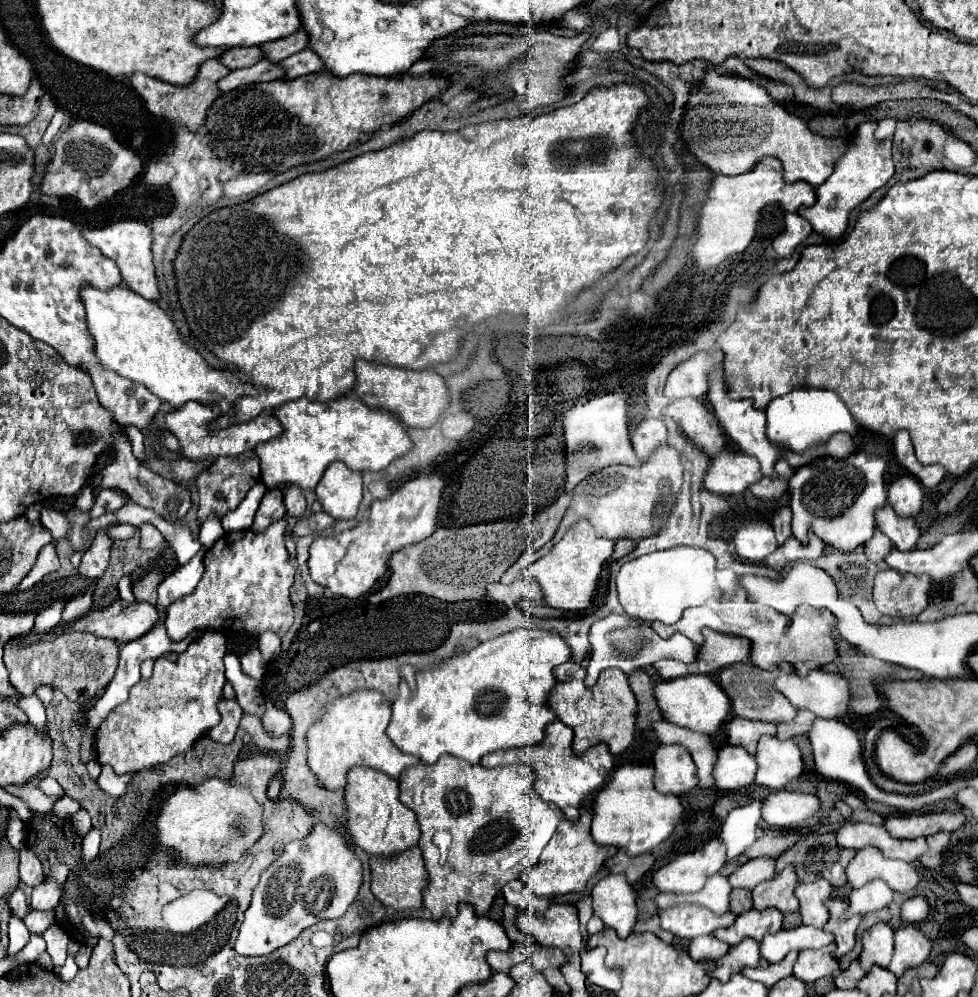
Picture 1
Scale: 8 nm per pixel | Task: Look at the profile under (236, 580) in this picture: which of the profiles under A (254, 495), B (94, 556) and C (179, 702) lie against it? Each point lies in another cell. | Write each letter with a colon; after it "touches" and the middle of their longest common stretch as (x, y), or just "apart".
A: touches (237, 530)
B: apart
C: touches (213, 631)

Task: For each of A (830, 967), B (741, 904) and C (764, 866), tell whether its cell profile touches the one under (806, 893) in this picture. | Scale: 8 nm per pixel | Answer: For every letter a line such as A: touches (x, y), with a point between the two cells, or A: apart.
A: apart
B: apart
C: apart

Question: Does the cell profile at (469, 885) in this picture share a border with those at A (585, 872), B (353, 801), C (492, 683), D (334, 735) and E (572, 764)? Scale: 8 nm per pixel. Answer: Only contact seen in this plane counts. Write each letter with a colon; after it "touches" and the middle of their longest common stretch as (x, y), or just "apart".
A: touches (539, 856)
B: touches (411, 811)
C: touches (453, 757)
D: touches (407, 768)
E: touches (527, 767)

